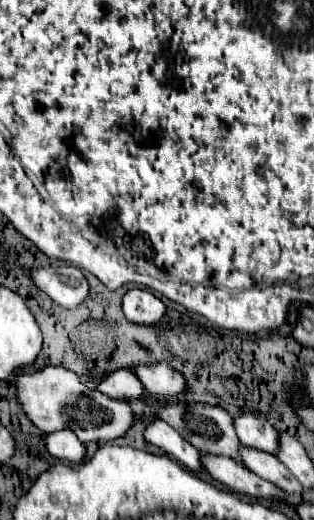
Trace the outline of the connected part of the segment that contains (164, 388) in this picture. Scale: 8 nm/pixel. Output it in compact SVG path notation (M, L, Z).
M138 363L128 367L142 383L146 393L156 395L178 395L186 391L184 377L166 363Z

